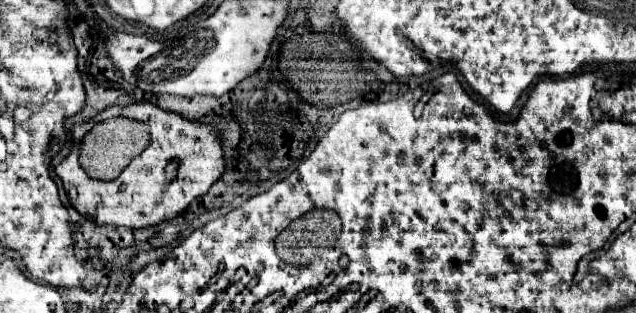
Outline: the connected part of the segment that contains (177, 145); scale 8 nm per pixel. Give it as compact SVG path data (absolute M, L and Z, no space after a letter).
M132 103L126 107L110 107L102 111L96 119L86 121L90 125L102 121L102 117L130 117L136 121L146 121L150 125L152 143L144 149L132 163L120 173L120 177L112 181L98 181L86 175L86 171L78 163L78 153L70 153L56 167L56 175L62 179L64 187L76 189L76 199L72 207L86 217L92 217L98 225L116 225L116 227L150 227L162 221L174 219L186 211L186 207L208 193L208 189L222 177L226 169L224 153L222 153L222 133L212 129L212 125L204 125L198 121L190 121L180 117L178 113L170 113L160 109L154 103Z

